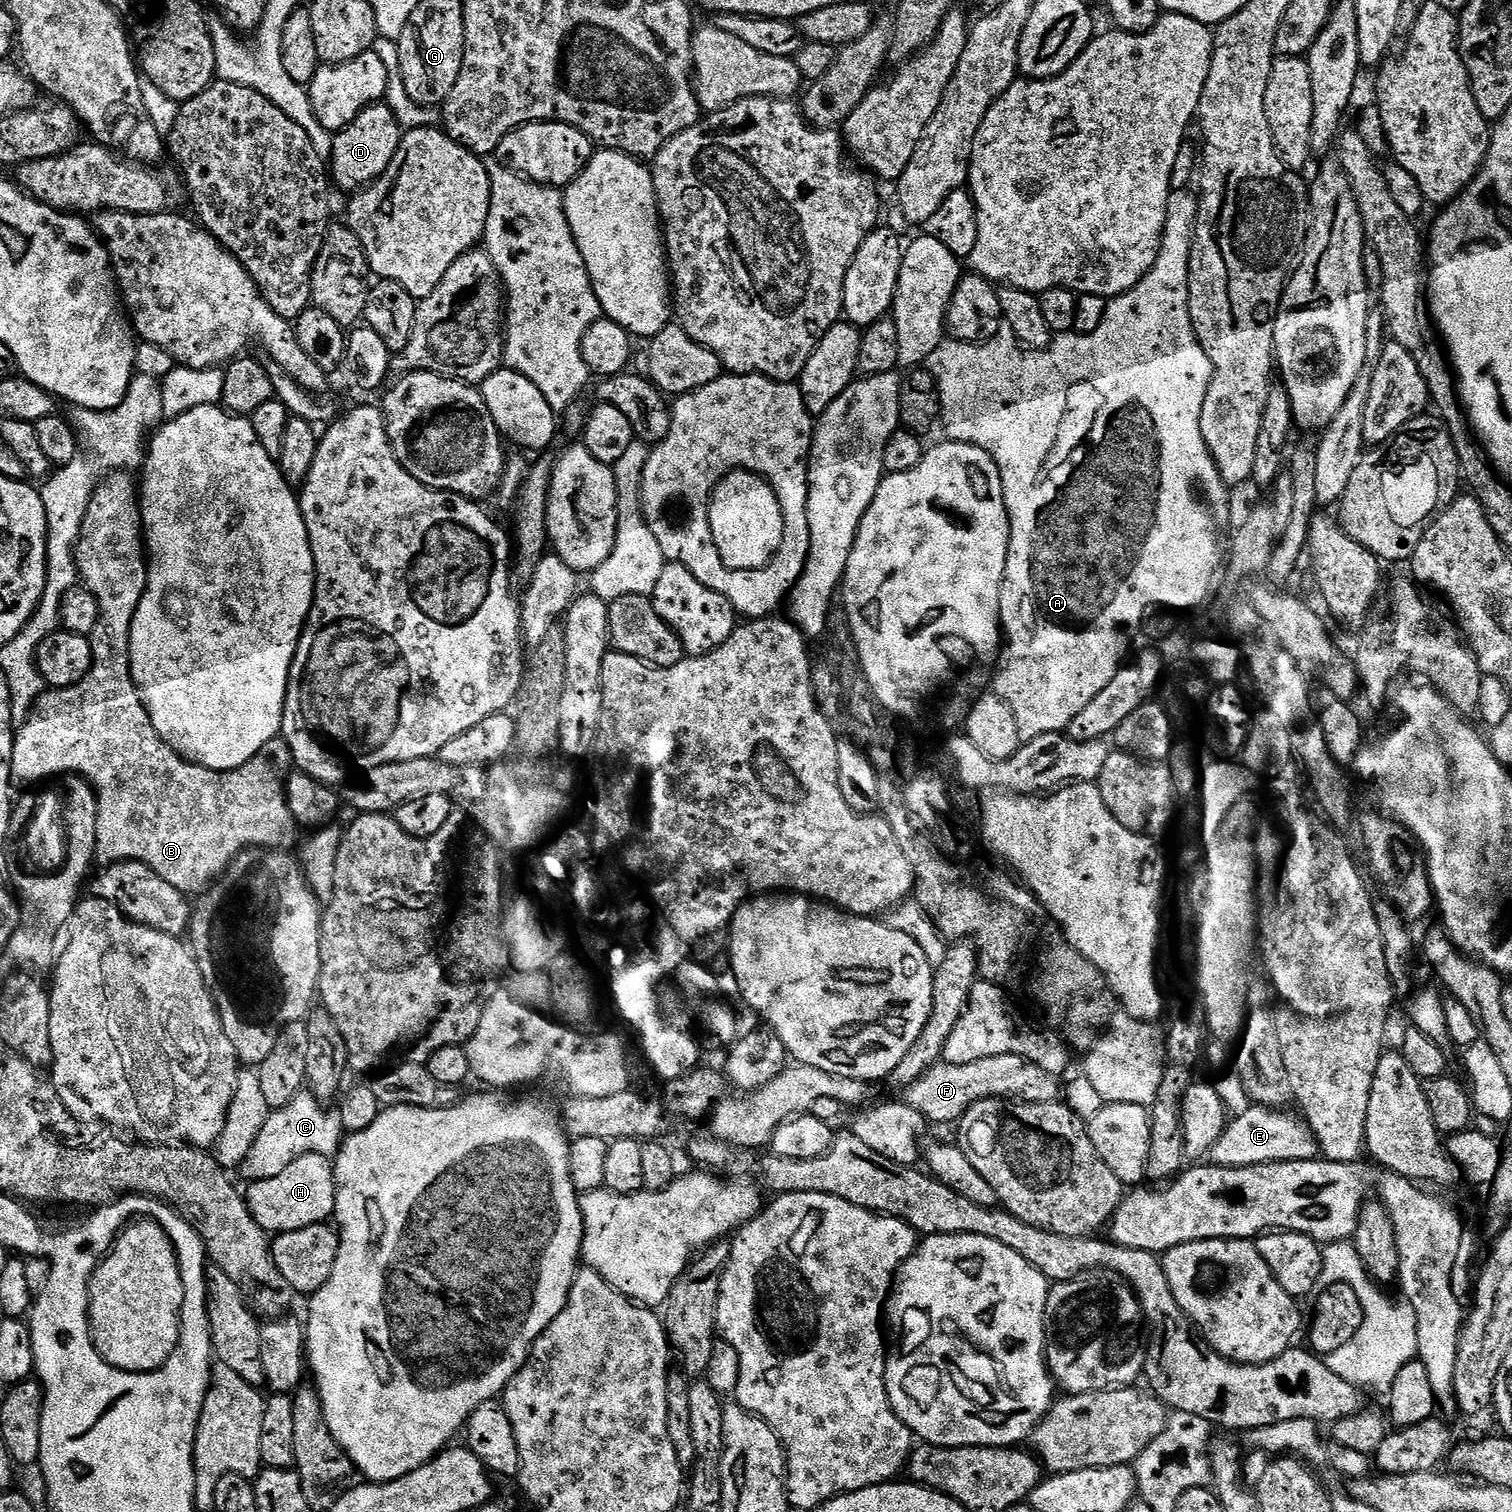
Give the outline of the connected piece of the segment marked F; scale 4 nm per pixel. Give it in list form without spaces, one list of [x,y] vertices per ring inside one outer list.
[[[994,1054],[965,1064],[941,1062],[926,1070],[926,1074],[919,1076],[902,1092],[903,1103],[920,1111],[932,1126],[955,1125],[974,1102],[982,1100],[1022,1098],[1026,1104],[1055,1104],[1061,1096],[1062,1084],[1057,1076],[1046,1074],[1046,1070],[1018,1054]]]

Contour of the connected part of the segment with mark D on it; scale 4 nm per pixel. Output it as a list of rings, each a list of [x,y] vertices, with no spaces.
[[[384,102],[371,104],[369,108],[362,110],[362,114],[358,114],[358,118],[354,118],[354,122],[350,122],[340,132],[333,135],[330,180],[335,187],[337,184],[342,191],[348,192],[347,194],[355,194],[367,188],[369,184],[373,184],[380,179],[386,166],[390,166],[390,162],[394,162],[394,154],[398,150],[402,135],[402,120],[399,115],[396,117],[386,105],[387,103]]]

